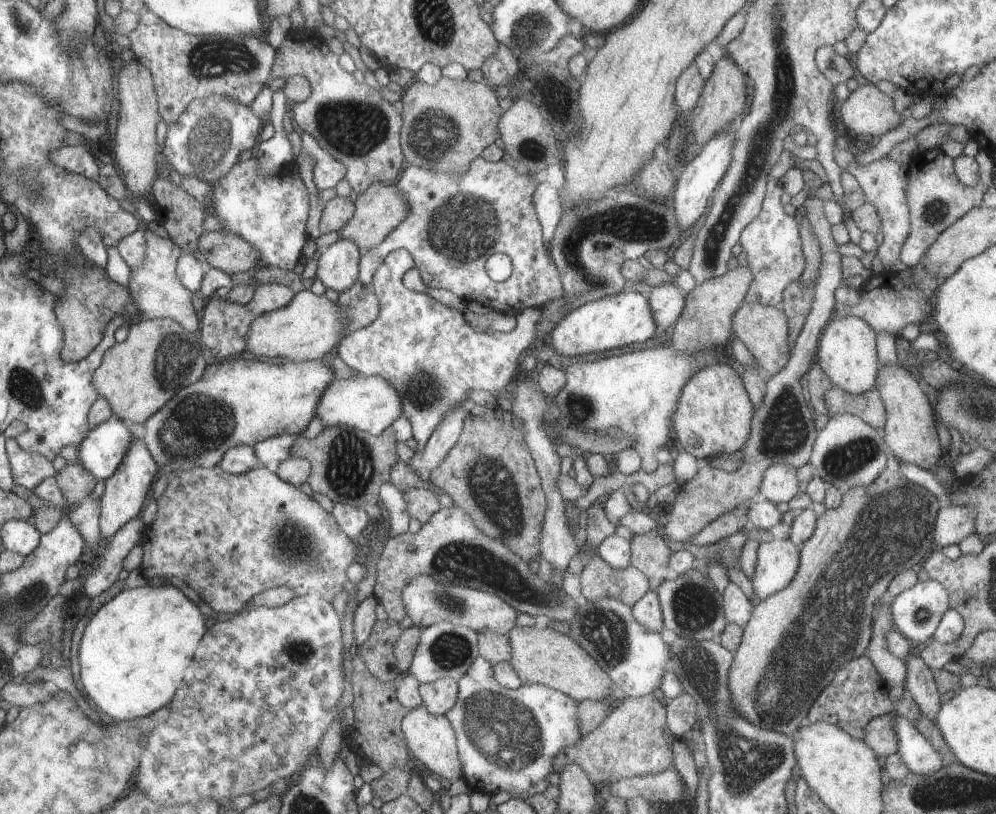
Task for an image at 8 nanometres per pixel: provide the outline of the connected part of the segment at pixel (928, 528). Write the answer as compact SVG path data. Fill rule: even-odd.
M886 467L870 486L850 488L850 490L843 493L843 501L839 507L827 509L822 516L817 518L814 534L799 547L800 566L797 576L792 579L792 582L786 588L755 604L749 623L743 628L742 642L738 650L733 653L734 660L732 670L729 672L729 687L733 705L741 715L744 715L763 729L774 729L791 736L801 728L802 724L807 722L809 708L816 702L815 698L826 690L826 686L830 684L830 681L834 680L835 672L842 666L842 663L854 660L862 655L866 656L865 652L869 651L869 644L873 642L873 624L876 608L880 604L880 600L885 596L889 584L901 572L912 569L912 566L924 561L928 554L936 548L933 539L933 528L939 509L939 500L933 497L926 489L909 481L902 473L892 471Z

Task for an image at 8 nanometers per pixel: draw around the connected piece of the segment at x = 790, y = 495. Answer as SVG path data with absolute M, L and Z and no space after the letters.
M783 462L767 468L759 488L760 498L766 498L776 504L792 500L800 492L796 471L796 467Z

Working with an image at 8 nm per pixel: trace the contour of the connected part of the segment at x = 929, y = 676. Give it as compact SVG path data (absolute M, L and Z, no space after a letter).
M908 656L904 660L907 662L906 695L914 699L922 715L936 723L943 702L934 671L921 658Z

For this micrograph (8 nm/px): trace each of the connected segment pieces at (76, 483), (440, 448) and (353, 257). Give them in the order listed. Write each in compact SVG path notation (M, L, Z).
M80 463L65 466L55 476L68 508L90 496L98 482Z
M466 400L459 407L450 410L449 415L445 416L445 419L437 426L437 430L430 436L429 442L415 451L408 464L412 472L426 480L428 474L443 463L450 449L458 442L463 422L471 406L472 402Z
M338 239L322 250L317 261L316 278L326 288L332 288L340 294L357 282L361 274L360 262L358 245L354 241Z

